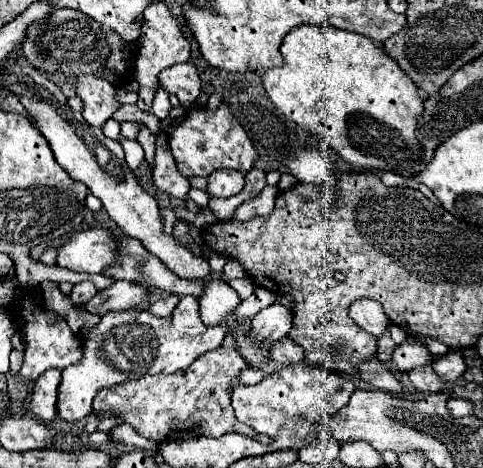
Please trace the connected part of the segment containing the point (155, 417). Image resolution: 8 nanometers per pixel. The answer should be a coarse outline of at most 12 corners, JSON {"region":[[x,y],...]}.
{"region":[[235,347],[101,389],[93,409],[157,443],[235,431]]}

